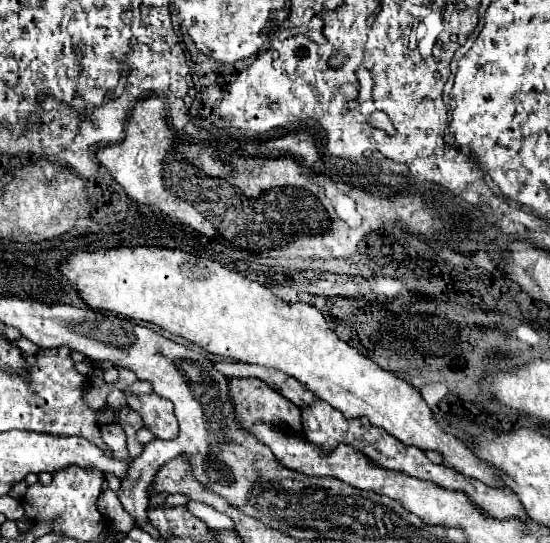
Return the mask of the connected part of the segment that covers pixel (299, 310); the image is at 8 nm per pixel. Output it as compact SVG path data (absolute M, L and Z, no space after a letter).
M116 247L116 249L98 249L88 253L76 253L68 261L60 265L60 271L70 279L74 289L82 295L82 299L94 311L110 311L128 319L154 323L172 335L180 335L190 343L200 345L212 355L220 355L224 359L234 359L242 363L262 365L270 369L284 371L296 377L302 385L306 385L318 399L334 405L346 419L368 417L374 427L380 427L400 439L404 445L414 445L422 451L438 451L444 459L444 465L464 473L466 477L478 479L490 487L500 487L502 479L494 465L484 459L476 459L476 453L460 441L456 435L446 433L434 419L432 409L426 405L422 393L396 377L390 371L384 371L368 357L360 355L354 347L346 345L336 337L336 333L328 327L324 315L306 303L284 303L272 291L262 287L256 281L242 277L240 273L226 271L222 265L210 263L210 259L202 259L194 253L180 249L164 249L164 247Z

